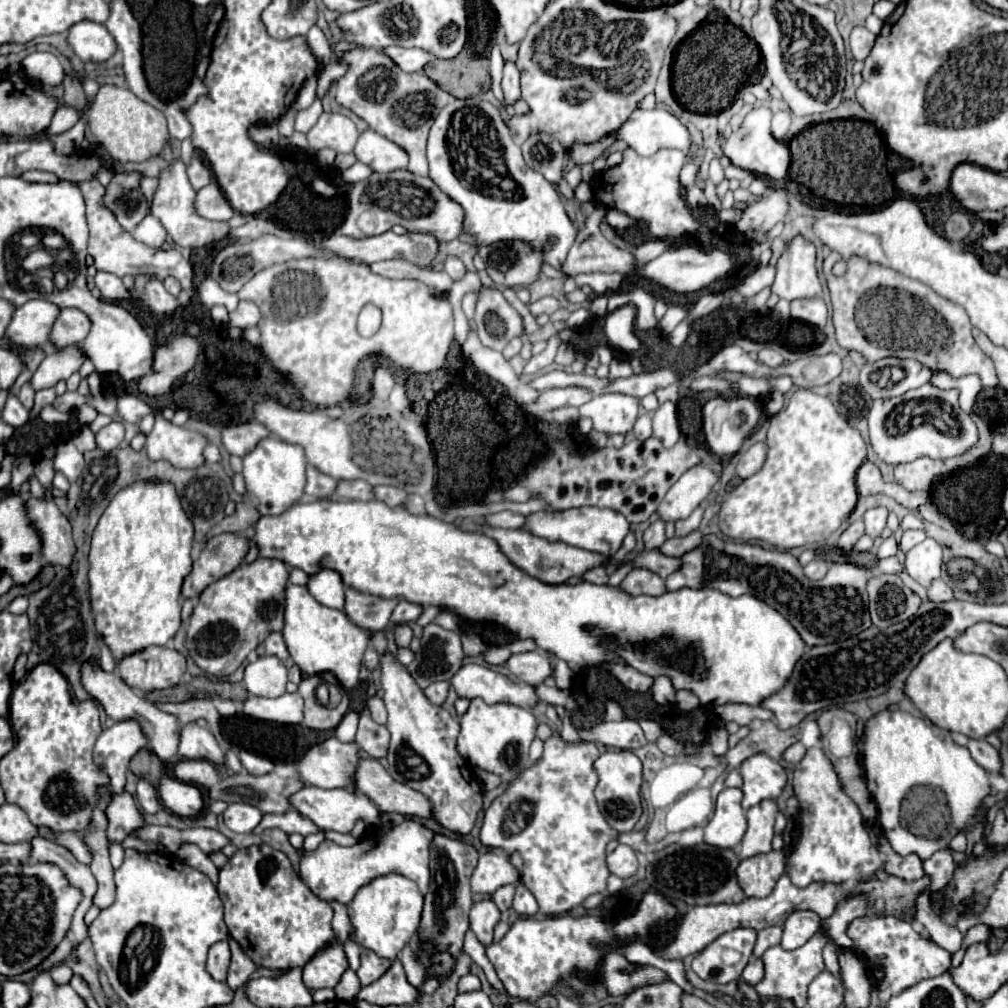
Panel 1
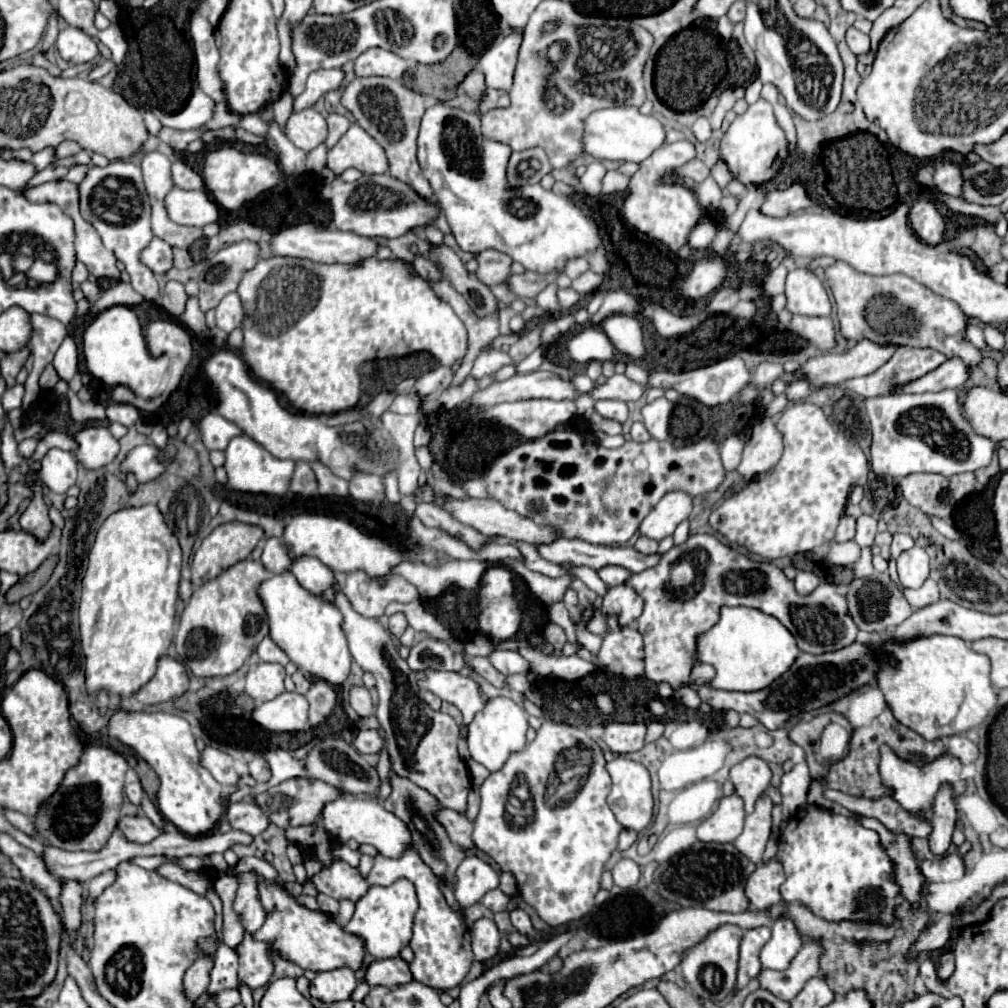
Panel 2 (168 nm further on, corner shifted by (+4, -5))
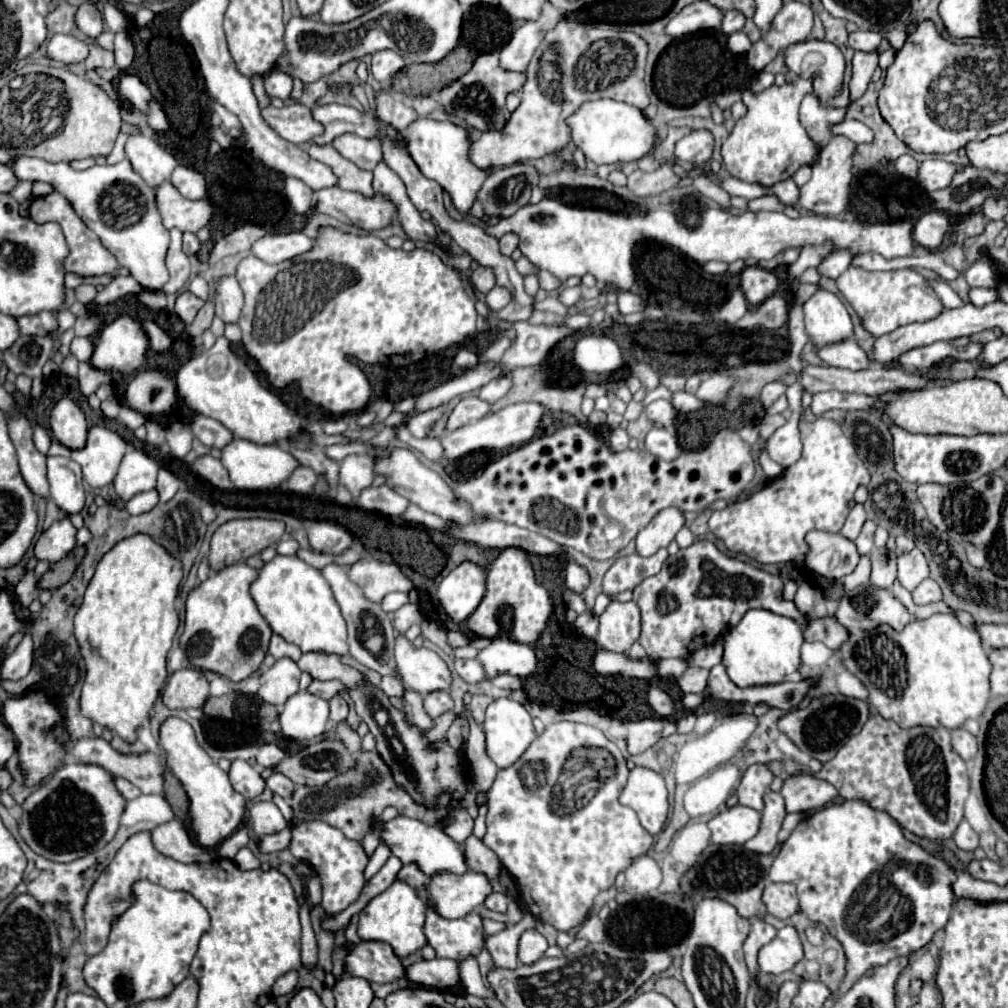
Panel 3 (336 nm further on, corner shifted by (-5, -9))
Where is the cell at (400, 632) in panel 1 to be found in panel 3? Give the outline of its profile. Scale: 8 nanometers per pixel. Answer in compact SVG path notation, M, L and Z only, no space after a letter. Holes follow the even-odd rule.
M405 604L403 608L399 608L395 614L393 614L393 626L397 632L407 632L407 628L411 628L413 624L421 624L423 622L423 616L417 608L417 604Z

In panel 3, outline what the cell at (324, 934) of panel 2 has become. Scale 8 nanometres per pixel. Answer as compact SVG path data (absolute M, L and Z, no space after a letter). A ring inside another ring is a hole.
M361 940L357 944L343 944L345 974L365 978L367 982L393 982L399 980L405 972L399 958L393 954L391 946L375 940Z

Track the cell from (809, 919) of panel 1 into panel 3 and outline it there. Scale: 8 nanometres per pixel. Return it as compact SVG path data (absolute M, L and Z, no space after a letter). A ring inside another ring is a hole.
M785 926L777 936L759 950L759 966L767 974L783 974L803 960L803 946L797 930Z

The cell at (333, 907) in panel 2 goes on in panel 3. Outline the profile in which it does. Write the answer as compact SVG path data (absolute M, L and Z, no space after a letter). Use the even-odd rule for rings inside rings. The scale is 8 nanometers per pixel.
M299 822L291 826L291 844L289 850L295 858L303 858L321 878L323 884L323 902L321 908L327 914L337 914L355 902L365 886L363 870L367 866L367 856L363 846L357 840L349 840L337 828L331 828L323 822Z

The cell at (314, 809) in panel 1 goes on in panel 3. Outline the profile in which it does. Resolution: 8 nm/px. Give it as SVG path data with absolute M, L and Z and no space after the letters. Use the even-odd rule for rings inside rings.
M397 816L389 822L383 822L383 820L373 822L373 830L377 832L379 842L387 846L393 856L397 856L403 864L417 862L419 868L429 876L435 876L441 872L463 874L467 870L463 860L463 848L437 826L429 826L429 824L423 824L421 820L413 820L407 816Z

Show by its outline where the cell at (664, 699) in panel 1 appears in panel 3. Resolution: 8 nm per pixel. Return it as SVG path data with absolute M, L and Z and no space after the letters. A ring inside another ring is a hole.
M709 540L693 542L689 548L669 556L659 574L649 576L635 586L633 600L641 608L643 630L639 642L647 654L655 658L689 660L695 650L713 644L729 632L749 608L771 610L795 620L803 626L807 642L823 642L833 652L837 652L849 638L849 630L837 620L837 616L807 618L799 612L795 602L783 598L783 580L779 576L723 554Z

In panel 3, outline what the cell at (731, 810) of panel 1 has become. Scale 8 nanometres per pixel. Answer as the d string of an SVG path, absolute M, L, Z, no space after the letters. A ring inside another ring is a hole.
M733 806L709 820L713 844L745 844L759 830L761 814L747 806Z

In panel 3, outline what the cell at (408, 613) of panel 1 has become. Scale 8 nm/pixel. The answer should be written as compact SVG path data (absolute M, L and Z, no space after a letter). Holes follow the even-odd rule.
M393 592L393 594L389 594L389 596L383 598L381 608L383 608L385 612L395 612L395 610L399 610L399 608L405 606L405 604L407 604L407 594L403 594L403 592Z

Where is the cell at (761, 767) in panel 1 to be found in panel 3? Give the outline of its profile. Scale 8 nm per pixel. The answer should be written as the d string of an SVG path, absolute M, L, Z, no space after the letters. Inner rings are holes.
M765 764L749 766L741 778L739 788L737 788L739 804L761 812L763 810L763 796L769 790L771 782L773 782L773 774Z

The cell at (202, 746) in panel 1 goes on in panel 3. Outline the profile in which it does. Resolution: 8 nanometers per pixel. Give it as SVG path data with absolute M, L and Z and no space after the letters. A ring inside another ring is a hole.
M233 760L231 768L229 768L229 780L233 784L233 788L243 794L247 800L259 796L265 788L263 778L259 776L259 772L249 766L245 760Z

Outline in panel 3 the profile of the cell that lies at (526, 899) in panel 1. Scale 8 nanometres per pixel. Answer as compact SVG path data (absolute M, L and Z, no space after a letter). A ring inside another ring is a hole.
M525 930L519 938L519 962L521 964L533 964L535 960L539 960L543 956L543 952L547 950L547 940L535 930Z

